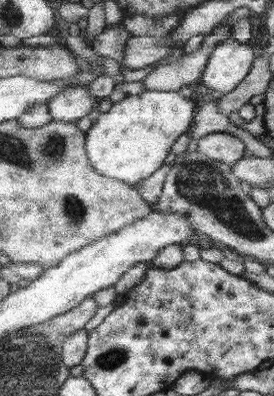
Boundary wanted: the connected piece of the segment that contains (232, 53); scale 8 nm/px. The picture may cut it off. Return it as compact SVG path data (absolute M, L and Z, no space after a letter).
M228 39L221 43L210 57L203 75L209 90L232 93L251 73L257 53L249 44Z

